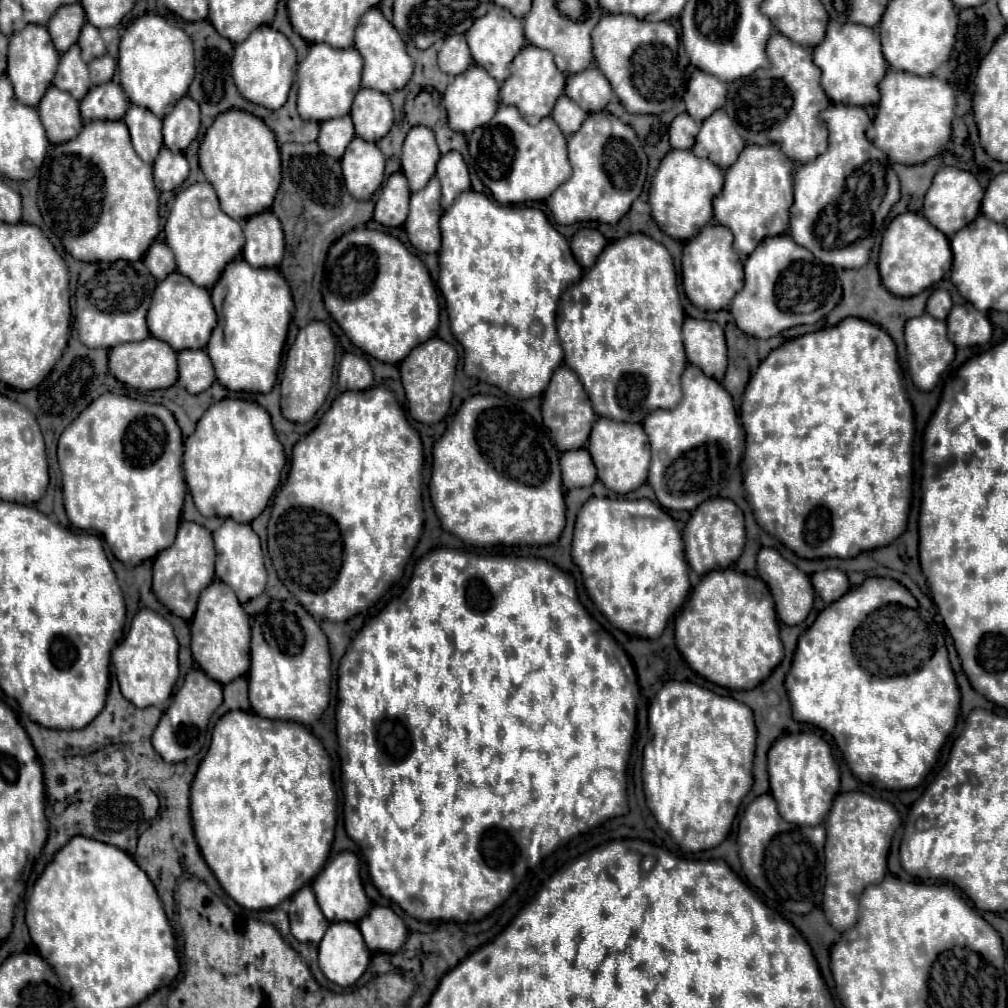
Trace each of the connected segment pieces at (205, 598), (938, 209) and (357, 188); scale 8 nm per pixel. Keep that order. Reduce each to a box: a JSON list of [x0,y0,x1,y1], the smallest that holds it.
[[191,579,249,683],[923,167,983,237],[341,137,385,201]]

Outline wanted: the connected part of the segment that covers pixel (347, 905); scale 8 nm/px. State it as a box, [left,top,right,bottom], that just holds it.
[313,851,371,923]

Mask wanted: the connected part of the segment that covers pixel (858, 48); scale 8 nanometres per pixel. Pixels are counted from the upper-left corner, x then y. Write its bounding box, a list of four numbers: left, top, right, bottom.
[813,21,887,107]

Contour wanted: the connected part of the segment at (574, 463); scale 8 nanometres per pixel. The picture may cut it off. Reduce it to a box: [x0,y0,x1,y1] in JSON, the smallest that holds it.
[561,449,597,489]

